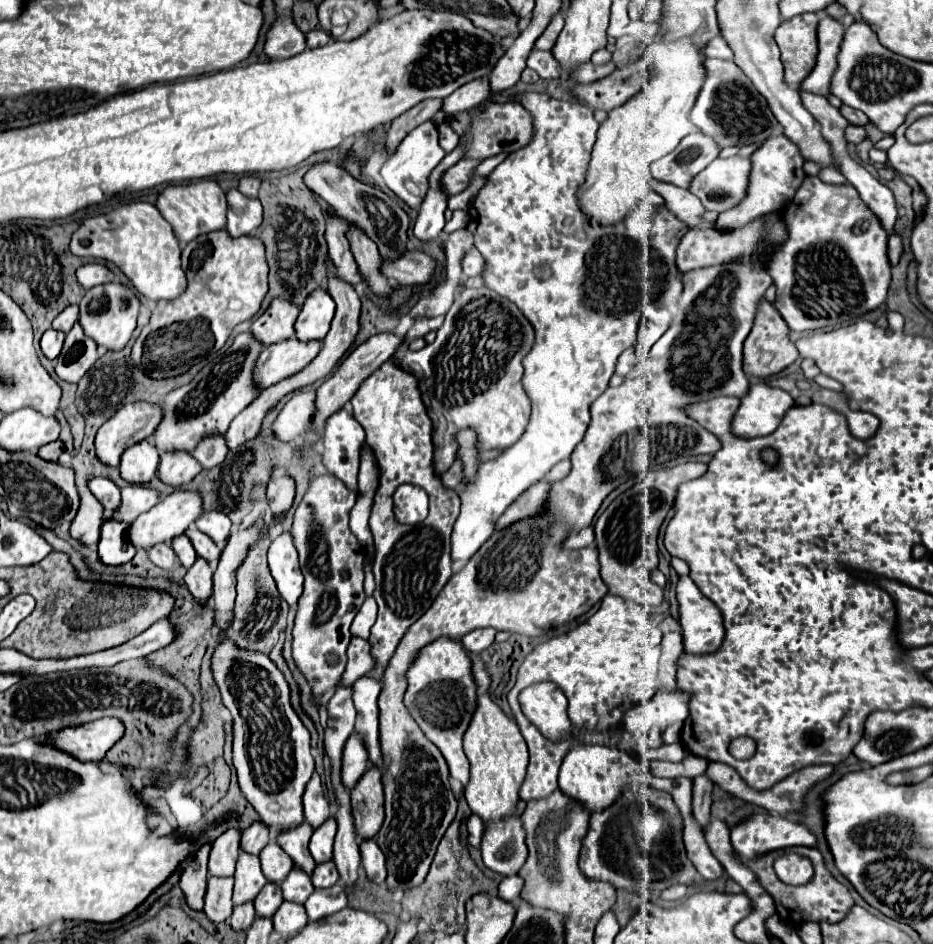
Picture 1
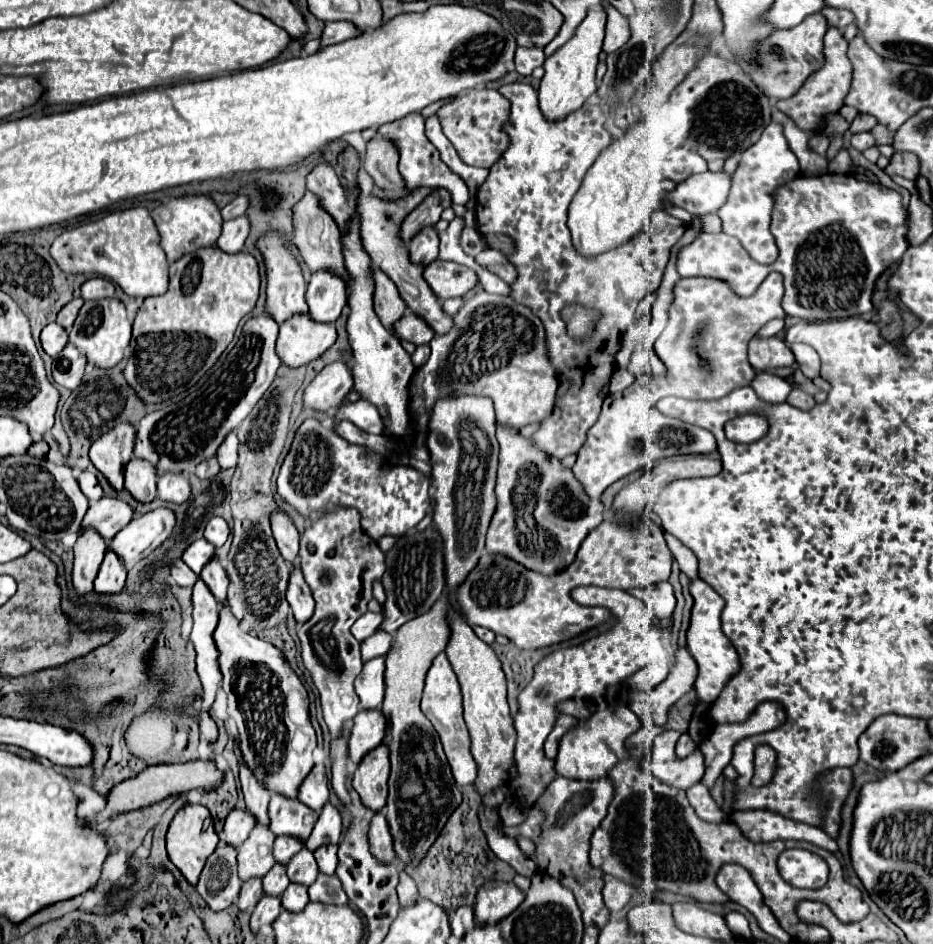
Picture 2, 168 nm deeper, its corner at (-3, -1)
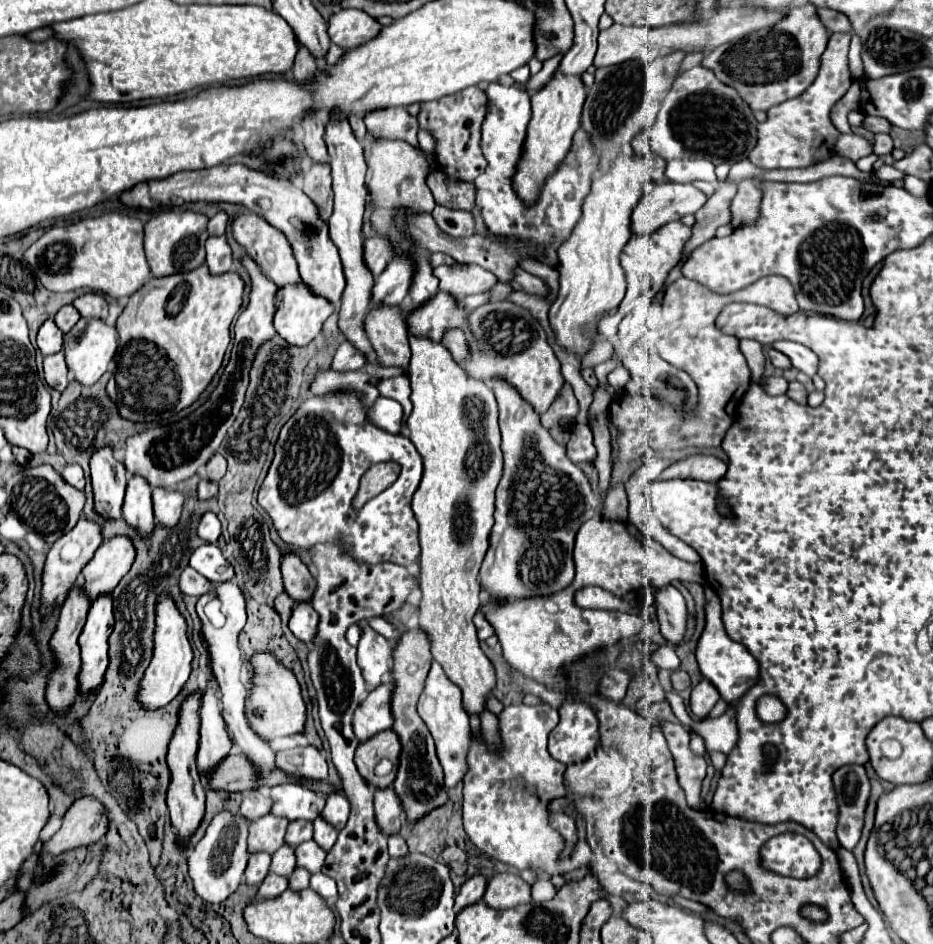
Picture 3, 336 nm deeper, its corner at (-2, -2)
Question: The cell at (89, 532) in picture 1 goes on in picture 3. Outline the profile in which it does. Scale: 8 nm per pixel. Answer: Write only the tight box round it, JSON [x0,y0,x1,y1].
[46,582,90,710]

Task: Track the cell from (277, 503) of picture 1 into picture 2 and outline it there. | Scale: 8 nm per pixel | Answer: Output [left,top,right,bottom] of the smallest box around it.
[271,511,299,565]

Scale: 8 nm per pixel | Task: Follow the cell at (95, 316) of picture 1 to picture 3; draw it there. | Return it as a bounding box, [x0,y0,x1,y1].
[64,318,118,386]

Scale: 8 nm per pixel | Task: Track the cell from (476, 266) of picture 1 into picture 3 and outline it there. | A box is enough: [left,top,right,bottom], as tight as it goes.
[510,268,548,296]

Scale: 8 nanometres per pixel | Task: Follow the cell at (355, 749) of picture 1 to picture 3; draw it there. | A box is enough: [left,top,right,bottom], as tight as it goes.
[352,684,394,742]

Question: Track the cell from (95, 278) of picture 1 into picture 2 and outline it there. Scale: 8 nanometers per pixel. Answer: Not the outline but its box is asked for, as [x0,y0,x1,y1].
[81,277,115,301]

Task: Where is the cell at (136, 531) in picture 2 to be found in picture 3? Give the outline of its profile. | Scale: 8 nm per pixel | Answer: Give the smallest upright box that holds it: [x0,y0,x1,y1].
[84,536,134,600]

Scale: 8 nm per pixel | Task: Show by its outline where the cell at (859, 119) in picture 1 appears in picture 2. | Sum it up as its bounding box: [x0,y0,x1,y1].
[849,115,877,133]

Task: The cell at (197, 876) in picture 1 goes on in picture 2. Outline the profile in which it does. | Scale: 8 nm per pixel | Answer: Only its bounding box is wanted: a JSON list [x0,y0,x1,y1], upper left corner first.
[167,803,219,885]

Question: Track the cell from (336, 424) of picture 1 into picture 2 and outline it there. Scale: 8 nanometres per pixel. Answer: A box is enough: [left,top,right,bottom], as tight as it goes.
[335,399,383,433]

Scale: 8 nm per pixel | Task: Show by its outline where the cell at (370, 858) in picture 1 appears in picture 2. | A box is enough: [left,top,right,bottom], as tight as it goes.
[369,811,395,863]

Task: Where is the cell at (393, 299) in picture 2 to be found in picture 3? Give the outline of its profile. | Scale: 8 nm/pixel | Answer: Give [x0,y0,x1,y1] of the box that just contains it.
[366,306,410,366]

